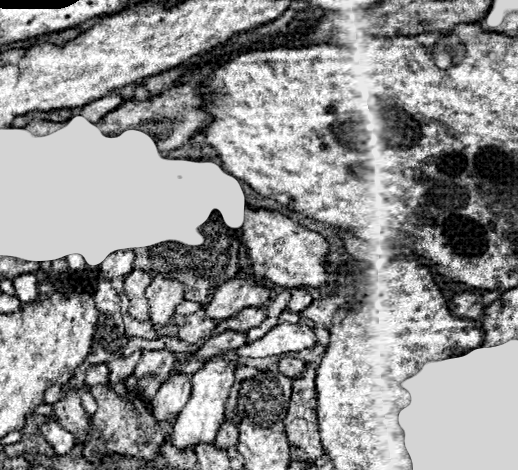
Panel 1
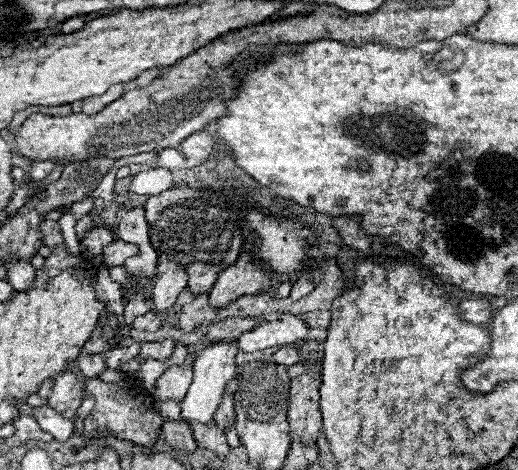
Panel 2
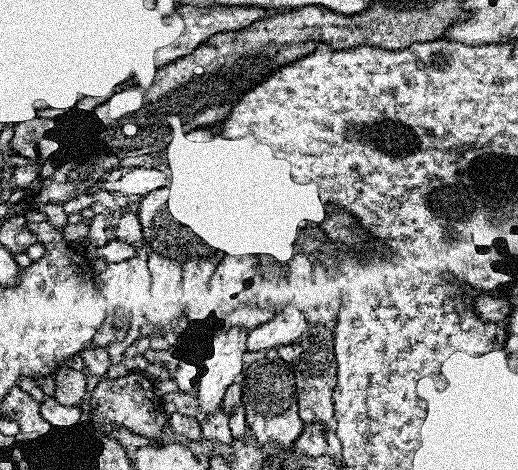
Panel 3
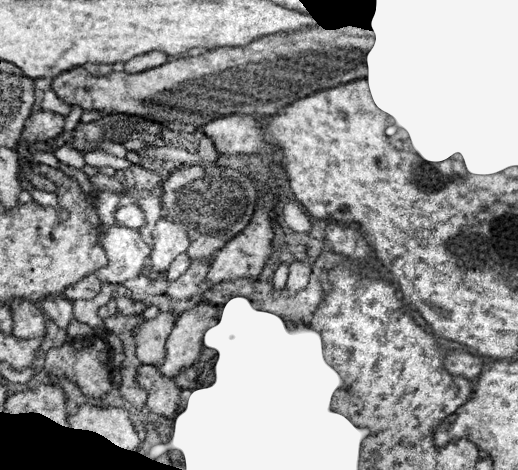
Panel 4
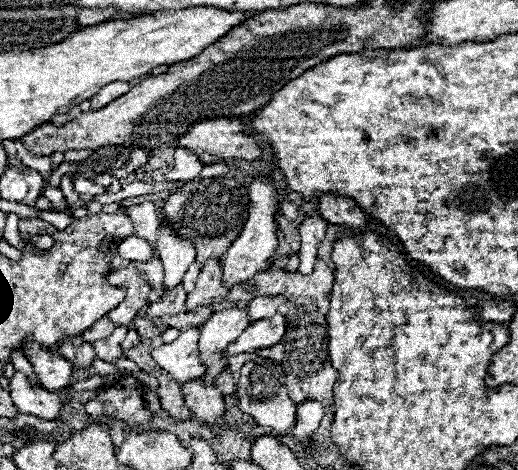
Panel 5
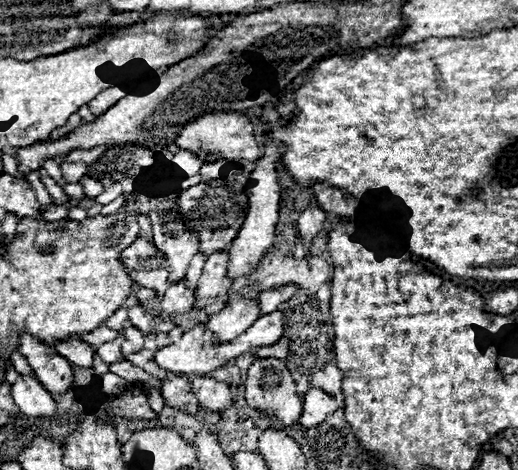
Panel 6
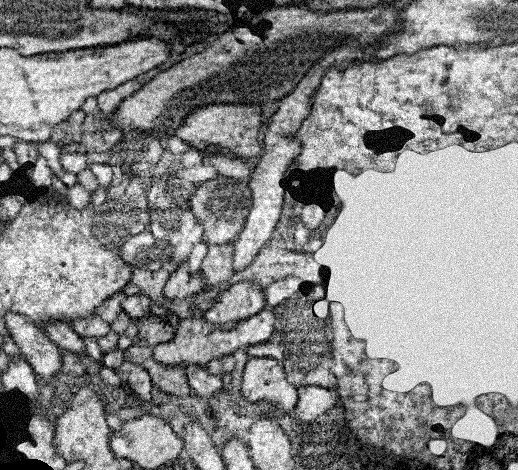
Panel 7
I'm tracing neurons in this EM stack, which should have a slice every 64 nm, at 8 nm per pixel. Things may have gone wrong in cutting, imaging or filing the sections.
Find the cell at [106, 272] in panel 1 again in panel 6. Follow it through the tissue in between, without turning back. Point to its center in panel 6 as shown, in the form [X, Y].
[142, 254]

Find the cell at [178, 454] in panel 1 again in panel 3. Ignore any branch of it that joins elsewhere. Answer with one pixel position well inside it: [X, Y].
[189, 428]

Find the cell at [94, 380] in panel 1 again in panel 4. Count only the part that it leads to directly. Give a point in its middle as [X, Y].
[60, 310]

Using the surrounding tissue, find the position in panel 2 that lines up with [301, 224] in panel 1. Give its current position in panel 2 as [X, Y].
[301, 217]

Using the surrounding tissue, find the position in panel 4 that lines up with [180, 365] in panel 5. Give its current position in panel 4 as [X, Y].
[150, 342]

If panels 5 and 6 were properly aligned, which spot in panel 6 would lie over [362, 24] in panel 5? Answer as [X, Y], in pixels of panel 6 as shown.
[354, 20]

